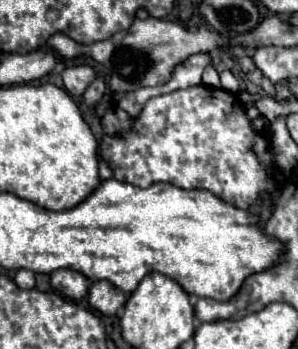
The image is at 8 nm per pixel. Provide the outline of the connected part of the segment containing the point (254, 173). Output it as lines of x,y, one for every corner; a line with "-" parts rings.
198,85
198,87
190,87
190,89
180,89
180,91
174,91
174,93
168,93
168,95
162,95
162,97
152,97
142,113
134,119
132,123
132,129
130,131
122,131
120,135
104,135
102,137
102,143
100,143
100,157
110,165
112,173
114,173
114,179
122,181
122,183
130,183
130,185
136,185
136,187
150,187
152,183
170,183
170,185
176,185
180,189
206,189
210,193
214,193
216,197
220,197
222,201
234,205
236,209
248,209
254,199
262,193
262,191
272,191
274,189
274,183
266,177
266,171
264,167
260,165
260,161
256,159
256,155
252,153
252,139
254,139
254,131
246,119
246,113
244,113
244,105
242,101
238,101
238,97
234,93
226,93
224,89
210,89
206,85

